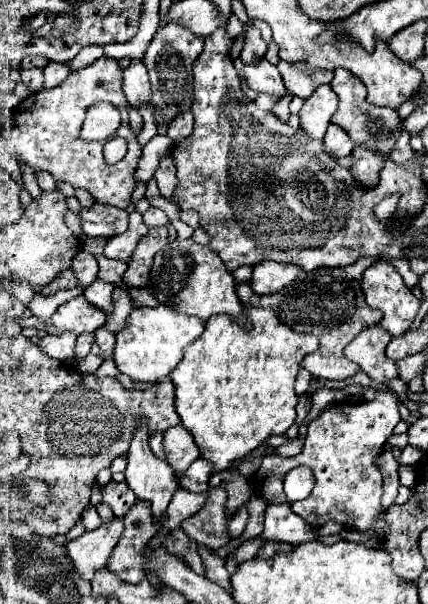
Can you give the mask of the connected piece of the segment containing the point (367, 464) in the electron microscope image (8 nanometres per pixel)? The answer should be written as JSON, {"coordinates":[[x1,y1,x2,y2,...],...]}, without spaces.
{"coordinates":[[381,388,377,390,377,396,373,400,363,400,361,404,345,406,339,404,333,408,335,412,327,408,315,418,315,422,307,426,305,446,301,454,293,458,283,458,277,454,263,458,261,466,255,472,255,490,267,504,287,502,283,492,283,478,291,468,305,464,313,470,315,488,305,500,291,504,295,514,299,514,311,528,319,528,325,522,335,520,355,530,375,528,379,536,385,536,385,510,381,506,383,478,375,464,375,458,383,452,381,448,401,420,397,410,397,398,389,390]]}

